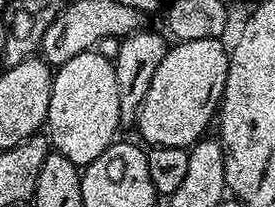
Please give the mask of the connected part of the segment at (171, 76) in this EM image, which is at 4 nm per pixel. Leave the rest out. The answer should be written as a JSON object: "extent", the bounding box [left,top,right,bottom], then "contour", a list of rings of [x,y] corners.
{"extent":[136,39,230,149],"contour":[[[221,39],[217,40],[183,40],[175,43],[169,49],[164,58],[164,62],[160,62],[160,67],[156,69],[156,74],[152,74],[152,86],[148,86],[148,94],[144,94],[144,102],[138,108],[138,119],[136,121],[136,129],[147,140],[147,145],[159,148],[160,146],[176,146],[177,148],[189,149],[191,144],[195,144],[197,140],[203,139],[207,135],[206,127],[211,127],[212,121],[215,119],[216,113],[219,111],[222,95],[224,94],[224,86],[228,78],[228,66],[230,65],[230,54],[227,45],[222,45]]]}

